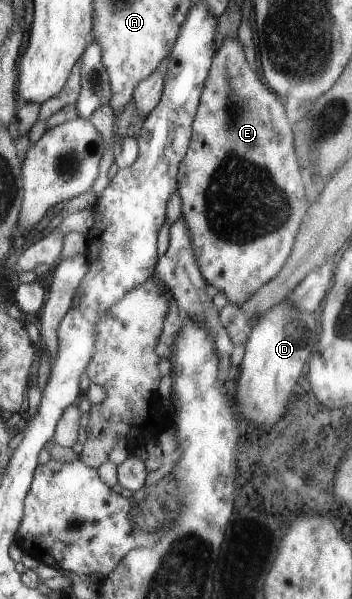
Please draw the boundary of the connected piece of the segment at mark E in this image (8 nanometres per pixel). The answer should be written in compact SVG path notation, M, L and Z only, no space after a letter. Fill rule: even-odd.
M225 39L221 47L217 49L217 52L212 55L208 77L205 78L204 90L201 91L200 106L197 107L197 113L192 122L191 143L188 146L187 153L184 155L183 161L180 162L177 191L180 199L180 215L187 226L192 252L194 253L199 271L207 286L210 289L215 287L217 291L221 291L225 295L226 301L234 306L241 306L264 283L267 283L279 273L281 266L284 265L288 259L288 255L291 253L292 246L295 245L300 223L308 210L307 199L305 199L303 191L304 173L301 171L299 163L297 163L293 136L291 135L291 125L285 119L283 107L277 101L275 93L271 93L265 87L265 83L261 83L261 80L257 79L257 75L249 68L245 57L243 57L241 43Z

